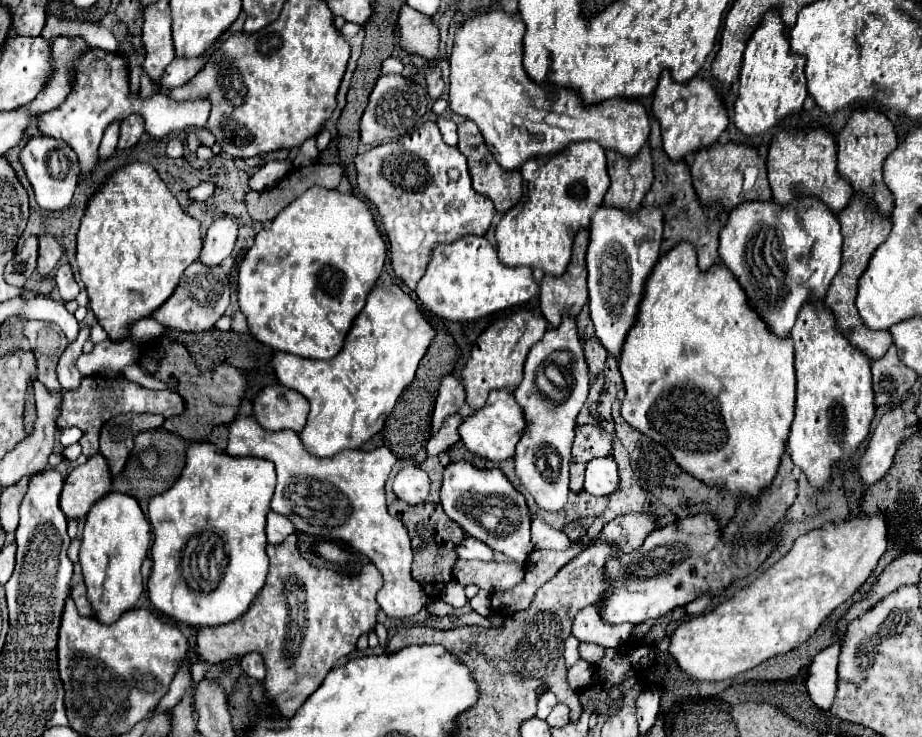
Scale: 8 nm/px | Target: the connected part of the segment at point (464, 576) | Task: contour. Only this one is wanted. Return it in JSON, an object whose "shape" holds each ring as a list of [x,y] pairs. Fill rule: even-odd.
{"shape":[[[457,560],[453,578],[467,586],[475,584],[487,592],[511,590],[523,580],[525,566],[515,562],[479,562],[479,560]]]}

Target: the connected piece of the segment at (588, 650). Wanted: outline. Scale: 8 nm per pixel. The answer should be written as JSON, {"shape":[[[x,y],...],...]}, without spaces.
{"shape":[[[581,644],[579,646],[581,658],[587,660],[589,664],[597,664],[603,658],[603,652],[605,652],[605,648],[603,646],[597,646],[597,644]]]}

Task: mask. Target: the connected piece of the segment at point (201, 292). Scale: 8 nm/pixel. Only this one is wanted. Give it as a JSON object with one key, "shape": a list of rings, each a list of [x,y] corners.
{"shape":[[[193,262],[183,272],[183,278],[179,280],[179,286],[175,288],[175,292],[169,296],[169,300],[163,306],[159,306],[159,310],[151,314],[151,318],[171,330],[205,332],[215,328],[215,322],[225,314],[229,306],[229,292],[231,292],[229,280],[221,266],[209,268],[201,262]]]}

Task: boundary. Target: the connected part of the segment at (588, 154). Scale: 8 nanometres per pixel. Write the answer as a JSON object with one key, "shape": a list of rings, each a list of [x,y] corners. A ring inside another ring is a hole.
{"shape":[[[577,142],[577,144],[571,144],[571,148],[567,148],[565,152],[567,154],[533,158],[521,166],[525,194],[515,208],[511,208],[507,214],[503,214],[503,218],[495,230],[499,260],[505,266],[539,268],[545,274],[559,276],[559,274],[563,274],[563,270],[567,270],[567,262],[571,260],[571,246],[573,246],[575,234],[581,228],[585,228],[585,230],[591,228],[591,218],[593,218],[595,210],[603,204],[603,198],[609,190],[605,152],[603,152],[603,148],[599,148],[597,142]]]}

